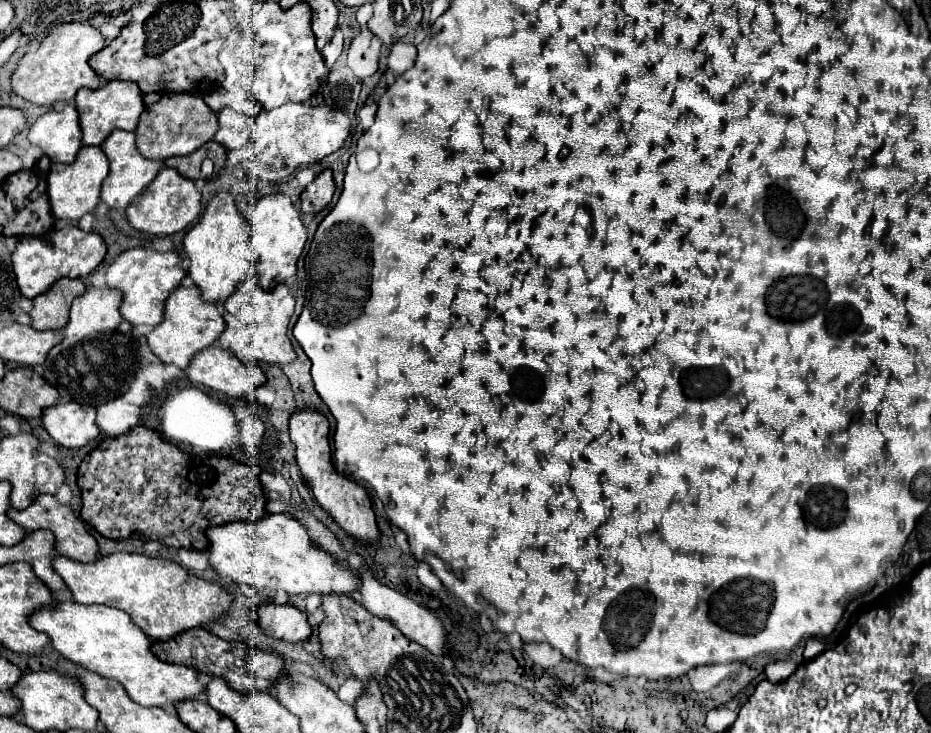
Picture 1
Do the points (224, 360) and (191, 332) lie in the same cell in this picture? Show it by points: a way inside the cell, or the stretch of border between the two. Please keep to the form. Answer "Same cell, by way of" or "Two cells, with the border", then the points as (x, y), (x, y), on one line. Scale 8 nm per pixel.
Two cells, with the border (183, 371), (187, 369), (189, 363), (191, 363), (192, 358), (195, 357), (195, 355), (198, 355), (202, 350), (208, 348), (208, 346), (216, 344)

